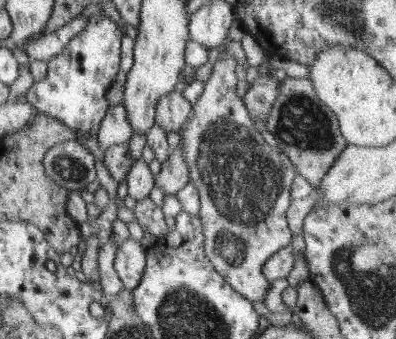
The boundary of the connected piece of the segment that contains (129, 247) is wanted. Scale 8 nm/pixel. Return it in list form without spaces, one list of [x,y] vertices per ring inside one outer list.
[[[128,238],[117,247],[114,268],[125,289],[134,291],[142,279],[146,264],[146,249],[139,241]]]

